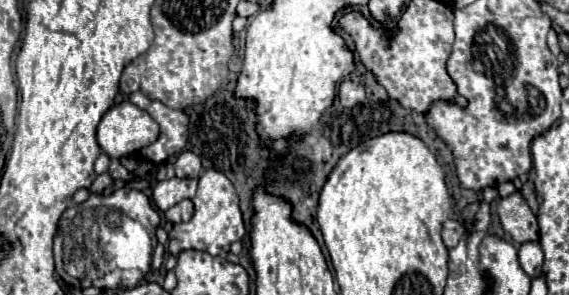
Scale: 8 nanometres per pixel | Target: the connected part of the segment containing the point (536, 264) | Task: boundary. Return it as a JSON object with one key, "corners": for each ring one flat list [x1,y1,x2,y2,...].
{"corners":[[537,240,535,242,523,242,519,246,519,262,531,278,537,278,537,274,541,274,543,258,545,256,543,256,543,250,541,250]]}

